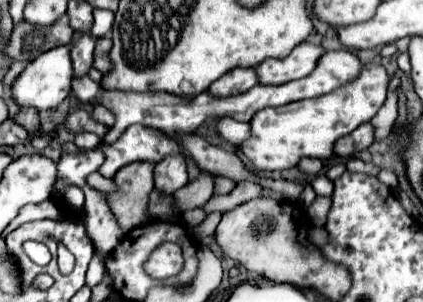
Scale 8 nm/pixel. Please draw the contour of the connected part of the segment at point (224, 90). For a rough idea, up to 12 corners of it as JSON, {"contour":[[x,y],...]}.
{"contour":[[234,69],[208,87],[212,97],[232,97],[256,85],[254,69]]}

